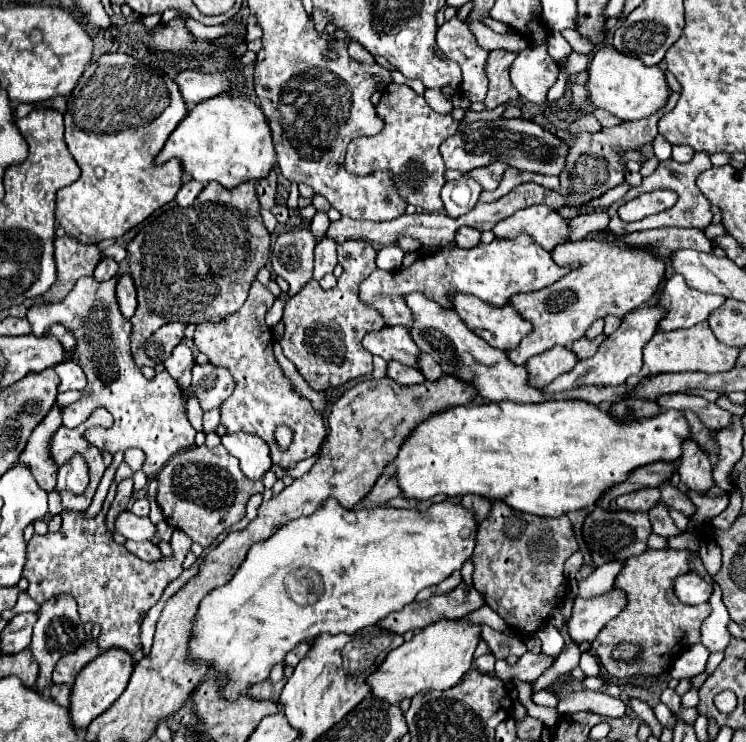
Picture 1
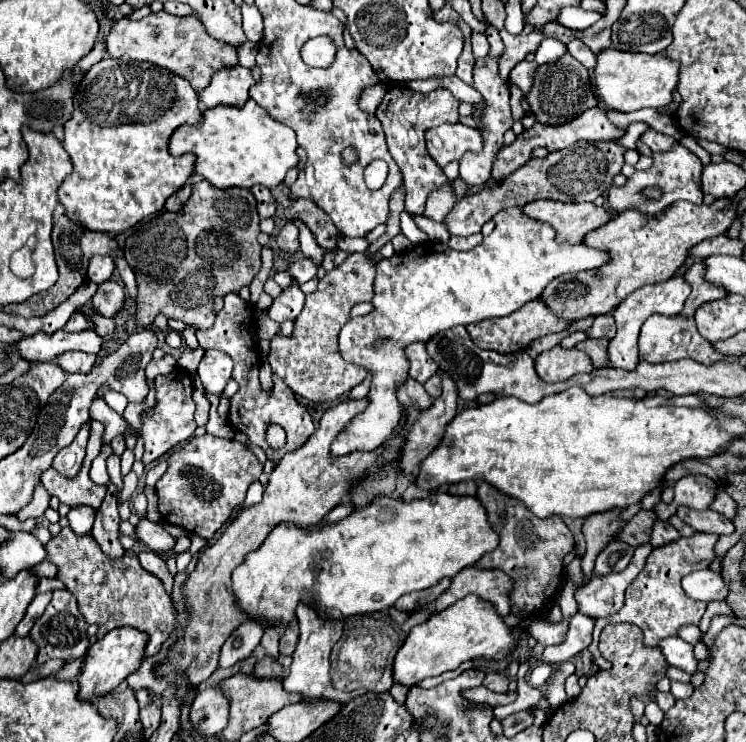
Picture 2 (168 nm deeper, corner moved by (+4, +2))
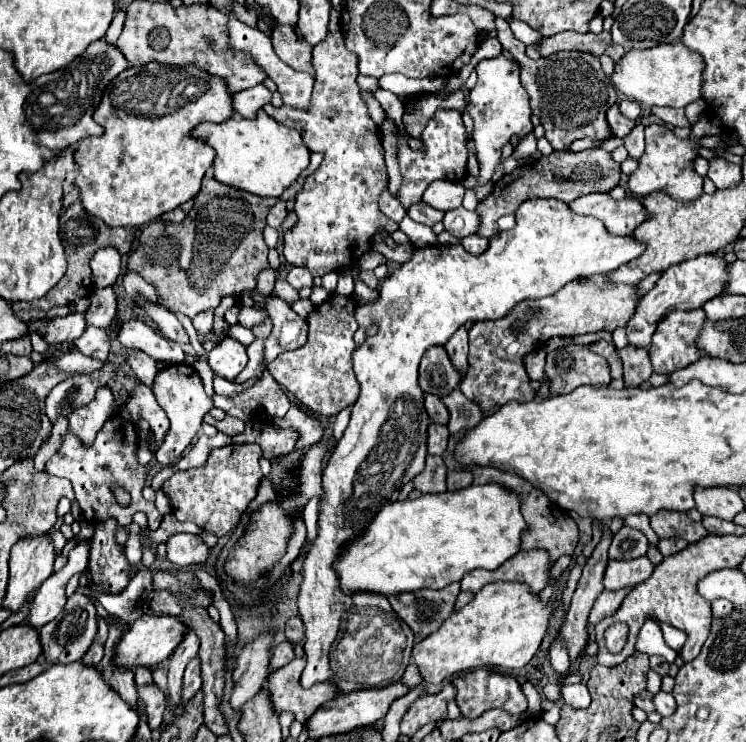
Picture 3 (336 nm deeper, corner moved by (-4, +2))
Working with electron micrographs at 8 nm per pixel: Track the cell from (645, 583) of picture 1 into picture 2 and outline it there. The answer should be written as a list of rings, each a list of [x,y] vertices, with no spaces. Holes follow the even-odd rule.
[[[696,532],[690,538],[678,538],[666,546],[654,548],[650,552],[650,556],[646,558],[646,566],[642,568],[642,572],[634,578],[634,582],[626,588],[626,602],[624,608],[620,612],[616,612],[614,616],[596,620],[594,626],[594,642],[590,644],[590,652],[592,652],[592,660],[602,668],[608,670],[610,662],[602,658],[602,654],[598,652],[598,636],[602,632],[604,626],[608,626],[610,622],[628,622],[628,624],[636,624],[638,628],[642,628],[644,632],[644,644],[648,647],[658,646],[658,642],[662,642],[662,638],[670,638],[670,636],[678,636],[678,630],[686,624],[698,624],[706,612],[706,602],[696,602],[692,598],[688,598],[684,594],[684,590],[680,588],[680,580],[694,572],[694,570],[702,570],[708,568],[708,564],[714,560],[714,544],[718,540],[718,534],[704,534],[704,532]]]

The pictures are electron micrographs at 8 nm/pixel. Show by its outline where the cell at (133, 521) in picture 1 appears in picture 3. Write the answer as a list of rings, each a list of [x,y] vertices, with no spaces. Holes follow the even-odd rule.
[[[174,534],[166,542],[166,552],[170,562],[178,566],[192,566],[192,564],[204,564],[210,556],[210,548],[204,544],[204,540],[196,534]]]

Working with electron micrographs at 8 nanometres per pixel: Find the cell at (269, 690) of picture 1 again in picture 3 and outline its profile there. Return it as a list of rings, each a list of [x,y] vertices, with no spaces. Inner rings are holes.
[[[280,642],[276,648],[274,648],[274,656],[272,656],[272,662],[270,662],[270,672],[274,670],[280,670],[282,666],[286,666],[288,662],[292,662],[296,656],[294,656],[294,648],[290,642]]]

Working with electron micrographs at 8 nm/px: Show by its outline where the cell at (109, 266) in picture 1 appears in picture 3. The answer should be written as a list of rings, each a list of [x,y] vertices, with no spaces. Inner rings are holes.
[[[112,246],[96,250],[94,258],[90,260],[92,268],[92,282],[96,288],[106,288],[116,282],[120,276],[120,254]]]

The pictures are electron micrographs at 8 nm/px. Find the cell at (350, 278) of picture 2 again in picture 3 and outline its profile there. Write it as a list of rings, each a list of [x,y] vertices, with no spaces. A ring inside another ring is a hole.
[[[332,296],[324,304],[320,304],[308,316],[308,340],[302,348],[280,354],[274,362],[268,364],[268,372],[274,380],[292,392],[300,404],[308,406],[312,412],[320,416],[336,416],[346,406],[354,404],[360,392],[358,380],[352,370],[352,334],[358,324],[354,320],[354,300]]]

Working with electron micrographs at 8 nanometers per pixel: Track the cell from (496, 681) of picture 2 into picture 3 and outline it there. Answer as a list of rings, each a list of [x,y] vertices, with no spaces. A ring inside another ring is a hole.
[[[472,670],[472,672],[460,674],[458,678],[454,678],[452,686],[456,688],[456,704],[462,712],[462,716],[468,718],[468,720],[474,720],[474,718],[478,718],[484,712],[494,710],[494,708],[502,708],[508,714],[516,714],[516,716],[522,716],[526,712],[526,696],[520,690],[520,684],[516,682],[514,676],[498,674],[498,672],[492,672],[492,670]],[[468,706],[476,714],[468,714]]]

